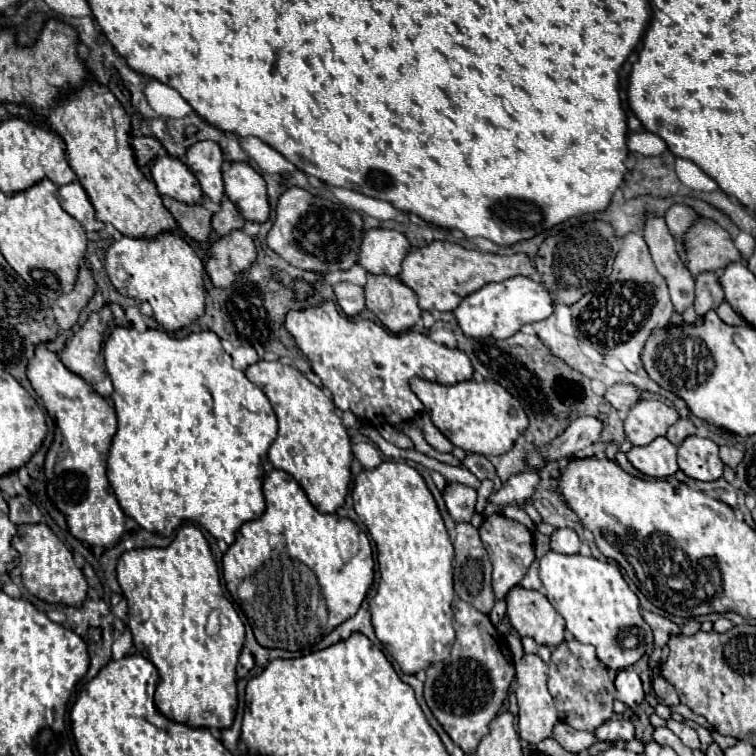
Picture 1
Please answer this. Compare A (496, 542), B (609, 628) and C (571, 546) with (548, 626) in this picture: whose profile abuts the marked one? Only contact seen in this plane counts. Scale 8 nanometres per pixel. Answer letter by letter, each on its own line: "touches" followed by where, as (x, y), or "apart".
A: touches (508, 591)
B: touches (556, 610)
C: apart

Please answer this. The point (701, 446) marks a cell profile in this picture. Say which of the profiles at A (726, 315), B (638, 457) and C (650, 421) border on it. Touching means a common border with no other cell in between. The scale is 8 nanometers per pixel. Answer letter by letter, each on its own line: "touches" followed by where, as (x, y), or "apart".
A: apart
B: touches (676, 458)
C: apart

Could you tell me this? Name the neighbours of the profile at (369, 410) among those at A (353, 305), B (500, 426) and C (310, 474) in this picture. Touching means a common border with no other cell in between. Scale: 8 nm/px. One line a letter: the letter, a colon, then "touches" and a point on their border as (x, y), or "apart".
A: touches (345, 315)
B: touches (431, 381)
C: touches (332, 400)

